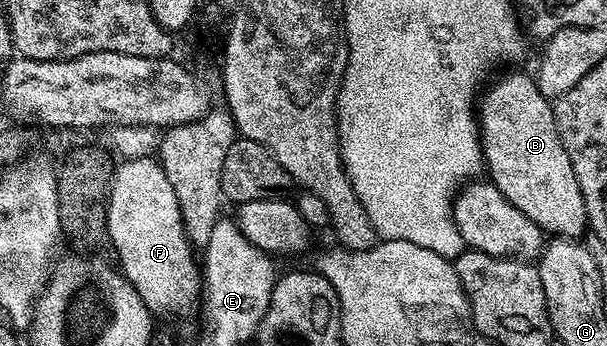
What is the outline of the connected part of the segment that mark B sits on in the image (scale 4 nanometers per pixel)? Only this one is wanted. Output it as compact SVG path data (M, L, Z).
M512 73L501 81L493 80L479 98L480 146L484 149L486 173L498 191L526 219L534 219L545 234L576 239L588 229L582 187L578 187L578 175L574 175L570 155L562 147L553 102L528 77Z

